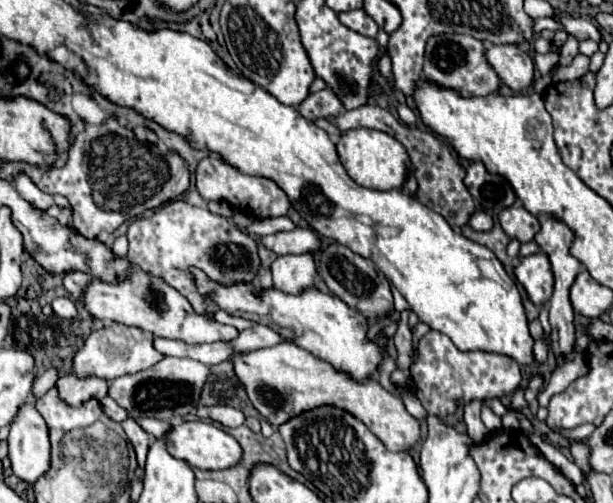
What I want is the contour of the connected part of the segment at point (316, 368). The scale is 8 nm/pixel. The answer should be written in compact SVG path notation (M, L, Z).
M282 341L274 347L264 347L250 353L234 353L232 363L250 403L274 427L280 427L294 415L302 415L314 407L332 405L360 419L390 451L404 451L412 447L420 435L420 423L404 409L402 401L388 393L378 381L364 385L354 383L348 375L334 371L332 365L300 349L292 341Z

